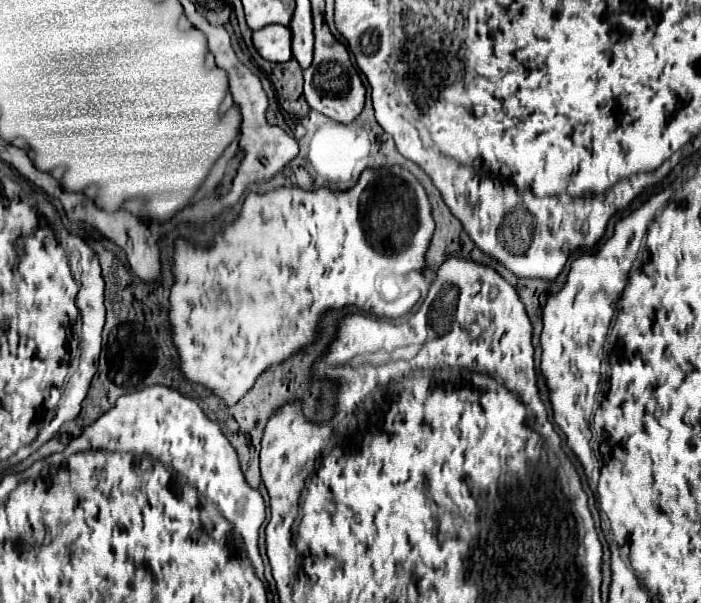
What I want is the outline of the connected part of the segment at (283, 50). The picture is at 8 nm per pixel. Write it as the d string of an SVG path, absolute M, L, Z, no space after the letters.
M269 25L253 31L253 45L263 59L285 63L291 59L291 29L283 25Z

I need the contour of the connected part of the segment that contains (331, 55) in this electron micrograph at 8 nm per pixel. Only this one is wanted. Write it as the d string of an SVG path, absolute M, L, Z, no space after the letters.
M315 29L315 57L305 75L305 99L309 107L317 113L323 113L339 123L351 123L365 103L365 85L357 73L357 67L351 63L347 49L331 35L329 29Z

